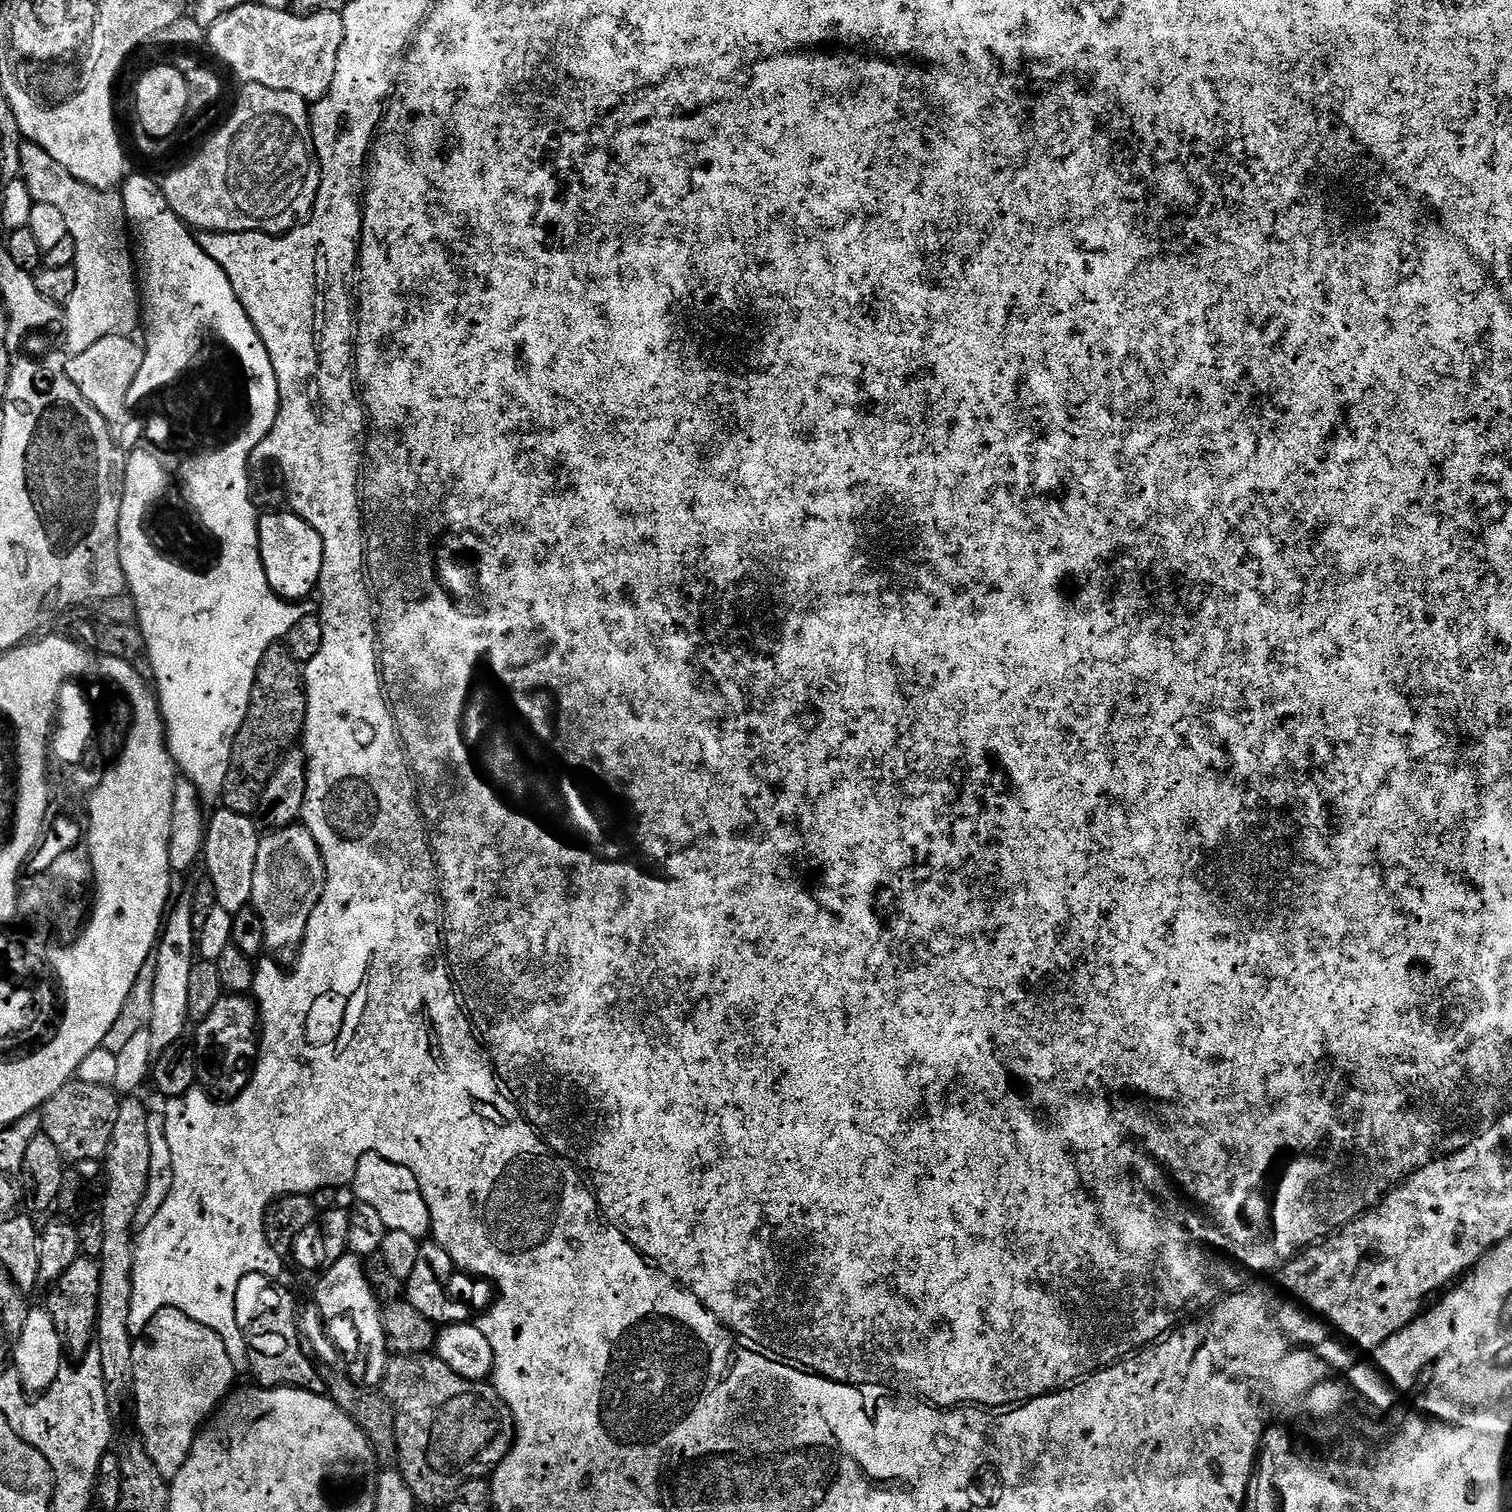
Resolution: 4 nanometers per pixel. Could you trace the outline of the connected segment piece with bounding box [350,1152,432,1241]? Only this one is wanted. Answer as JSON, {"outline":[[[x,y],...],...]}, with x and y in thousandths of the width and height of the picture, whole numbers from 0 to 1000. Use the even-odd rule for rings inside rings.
{"outline":[[[243,762],[237,769],[237,774],[234,774],[231,788],[235,790],[235,793],[237,796],[247,798],[247,800],[250,800],[250,804],[253,806],[253,808],[255,808],[257,815],[271,816],[271,819],[276,821],[280,821],[285,815],[286,806],[284,806],[284,800],[279,792],[276,779],[274,779],[274,776],[271,774],[269,774],[269,771],[263,771],[261,769],[253,766],[249,762]]]}

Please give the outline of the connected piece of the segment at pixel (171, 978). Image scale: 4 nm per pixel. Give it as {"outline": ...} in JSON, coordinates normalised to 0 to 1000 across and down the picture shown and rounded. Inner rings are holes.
{"outline":[[[126,595],[119,595],[110,604],[110,610],[104,620],[104,647],[102,649],[101,673],[97,679],[101,696],[105,697],[110,692],[120,690],[122,677],[125,677],[124,654],[126,653],[126,642],[131,632],[131,618],[126,612]]]}

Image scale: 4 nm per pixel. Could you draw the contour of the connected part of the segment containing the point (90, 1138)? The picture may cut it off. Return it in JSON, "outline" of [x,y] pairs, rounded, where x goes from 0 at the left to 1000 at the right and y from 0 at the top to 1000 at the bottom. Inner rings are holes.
{"outline":[[[48,714],[38,724],[31,728],[28,733],[28,749],[38,758],[43,768],[53,770],[55,767],[68,768],[73,758],[73,750],[75,750],[75,742],[78,742],[79,728],[74,720],[60,718],[60,716]]]}

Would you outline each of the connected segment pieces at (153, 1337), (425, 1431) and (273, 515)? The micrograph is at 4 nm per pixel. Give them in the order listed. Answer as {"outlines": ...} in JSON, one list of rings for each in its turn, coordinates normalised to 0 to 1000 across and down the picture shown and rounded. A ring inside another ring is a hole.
{"outlines":[[[[114,865],[104,866],[104,869],[102,869],[101,874],[95,878],[95,884],[88,888],[87,892],[89,893],[89,917],[87,917],[87,923],[89,924],[89,929],[90,926],[90,942],[93,944],[91,950],[95,954],[95,960],[99,962],[99,966],[102,967],[102,970],[104,970],[104,975],[107,975],[109,979],[113,980],[118,975],[118,972],[120,972],[120,970],[123,970],[123,964],[127,961],[127,957],[132,945],[135,944],[138,937],[145,932],[146,929],[151,925],[154,920],[155,916],[153,915],[157,912],[157,908],[155,901],[152,901],[152,896],[149,896],[149,890],[147,888],[147,885],[144,885],[144,882],[142,882],[142,880],[134,877],[134,874],[128,874],[128,872],[126,872],[120,866],[115,866]]],[[[276,896],[274,897],[260,896],[255,903],[253,922],[258,927],[258,930],[261,933],[261,938],[262,938],[262,945],[263,946],[263,964],[265,965],[263,972],[269,980],[269,983],[271,983],[276,995],[280,997],[281,995],[283,997],[288,997],[290,995],[292,996],[296,995],[308,980],[325,977],[329,969],[335,964],[335,962],[341,952],[341,941],[337,935],[337,930],[335,930],[335,927],[332,927],[332,925],[328,921],[325,915],[309,913],[303,909],[300,909],[300,906],[298,906],[298,903],[295,903],[295,901],[292,901],[291,897],[288,896]]],[[[192,337],[175,339],[171,342],[171,349],[172,351],[172,368],[179,388],[189,397],[203,397],[204,394],[206,392],[207,394],[210,391],[213,380],[213,356],[210,356],[210,351],[208,351],[208,348],[203,347],[199,341]]]]}

